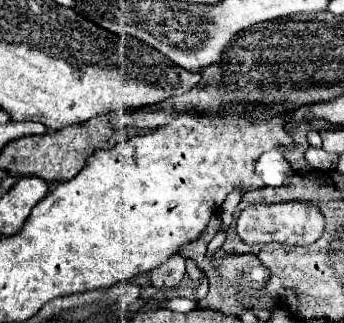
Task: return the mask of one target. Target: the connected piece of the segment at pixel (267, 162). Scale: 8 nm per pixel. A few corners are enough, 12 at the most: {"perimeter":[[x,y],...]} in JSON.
{"perimeter":[[277,149],[263,153],[255,165],[266,186],[280,187],[291,170]]}

